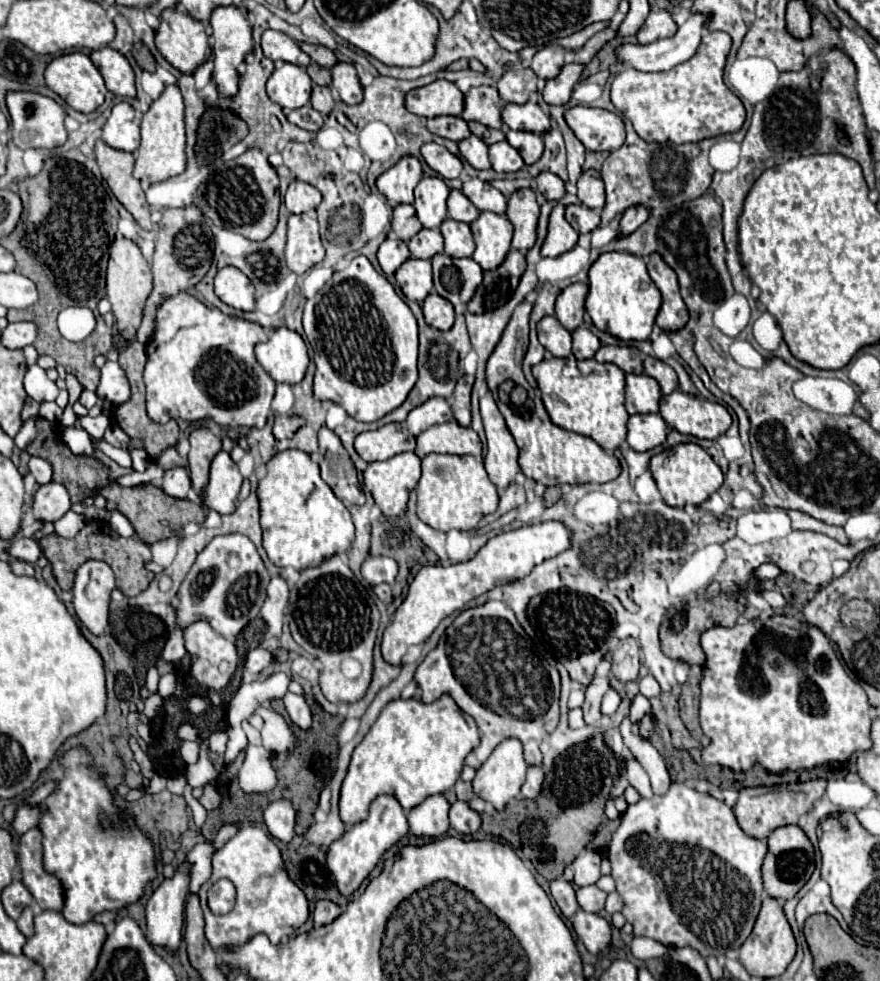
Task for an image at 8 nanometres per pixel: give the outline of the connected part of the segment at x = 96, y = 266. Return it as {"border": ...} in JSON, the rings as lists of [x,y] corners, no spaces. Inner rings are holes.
{"border":[[[65,158],[45,160],[45,166],[37,176],[19,182],[19,196],[23,200],[21,220],[19,220],[17,228],[7,238],[1,240],[1,244],[5,244],[5,248],[15,256],[15,260],[17,260],[15,272],[23,274],[35,282],[35,286],[39,290],[39,300],[31,308],[25,308],[23,312],[9,312],[7,320],[9,322],[23,322],[23,320],[33,322],[39,330],[37,340],[33,342],[35,350],[39,354],[47,354],[47,356],[55,358],[57,364],[65,366],[67,372],[75,374],[77,380],[87,390],[95,392],[99,386],[99,370],[93,366],[93,358],[97,354],[107,354],[113,344],[123,346],[123,342],[117,338],[115,330],[107,328],[101,314],[97,312],[99,300],[105,298],[105,270],[107,270],[107,260],[109,260],[109,246],[115,240],[119,214],[113,208],[111,198],[109,198],[105,186],[101,184],[101,180],[97,180],[83,164],[79,164],[75,160],[65,160]],[[69,306],[87,306],[93,310],[93,314],[97,318],[95,330],[83,342],[69,342],[57,330],[57,316],[63,308],[69,308]]]}

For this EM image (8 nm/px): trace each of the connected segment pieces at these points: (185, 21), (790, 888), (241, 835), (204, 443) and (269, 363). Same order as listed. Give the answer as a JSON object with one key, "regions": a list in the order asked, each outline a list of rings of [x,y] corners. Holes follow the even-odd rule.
{"regions":[[[[165,10],[161,16],[161,26],[155,34],[155,44],[157,44],[157,50],[161,52],[161,56],[173,68],[177,68],[181,74],[193,74],[207,58],[209,36],[207,36],[203,22],[193,20],[189,14],[181,12],[181,10]]],[[[781,826],[781,828],[773,830],[767,838],[767,846],[769,846],[769,852],[767,852],[767,856],[763,860],[763,868],[761,868],[763,888],[771,898],[785,902],[785,900],[793,898],[811,878],[811,874],[815,870],[813,846],[799,826]]],[[[241,826],[237,834],[213,854],[213,874],[201,886],[201,908],[205,912],[205,936],[215,950],[225,946],[241,946],[259,932],[267,934],[271,944],[281,944],[309,918],[305,894],[289,880],[275,842],[257,826]],[[221,878],[233,882],[237,896],[231,912],[215,916],[207,906],[207,890]]],[[[201,426],[191,432],[189,436],[191,448],[189,448],[189,472],[193,490],[199,494],[209,478],[209,466],[215,454],[221,450],[221,438],[217,438],[209,428]]],[[[287,328],[273,330],[267,342],[255,348],[257,362],[279,384],[299,384],[309,366],[309,354],[303,338]]]]}

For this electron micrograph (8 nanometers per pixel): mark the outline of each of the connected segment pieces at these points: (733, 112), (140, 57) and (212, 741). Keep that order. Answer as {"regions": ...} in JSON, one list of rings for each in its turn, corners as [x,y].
{"regions":[[[[705,30],[693,58],[667,72],[641,72],[625,66],[611,82],[611,102],[631,120],[635,132],[647,142],[685,144],[735,132],[745,122],[745,108],[723,82],[729,48],[729,34]]],[[[135,44],[135,46],[133,46],[133,56],[135,56],[135,60],[137,60],[137,64],[139,64],[141,68],[145,68],[145,70],[149,70],[149,72],[155,70],[155,58],[151,56],[151,52],[149,52],[143,44]]],[[[213,732],[207,742],[209,742],[209,748],[211,748],[213,752],[223,754],[225,748],[227,748],[227,732]]]]}

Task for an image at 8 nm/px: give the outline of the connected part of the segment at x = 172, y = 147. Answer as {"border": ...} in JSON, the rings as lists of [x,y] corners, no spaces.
{"border":[[[177,86],[165,88],[165,92],[151,104],[141,120],[141,146],[137,150],[135,178],[155,184],[171,176],[183,174],[187,166],[185,154],[185,106]]]}

